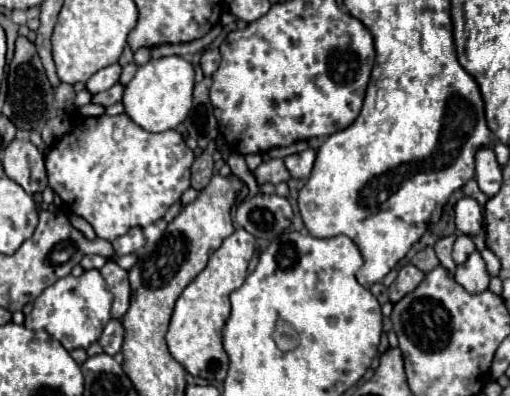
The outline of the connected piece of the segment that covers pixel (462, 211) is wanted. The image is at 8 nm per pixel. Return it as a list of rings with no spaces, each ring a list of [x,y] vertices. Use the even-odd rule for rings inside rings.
[[[462,197],[456,203],[456,227],[466,235],[478,235],[482,229],[482,207],[472,197]]]

